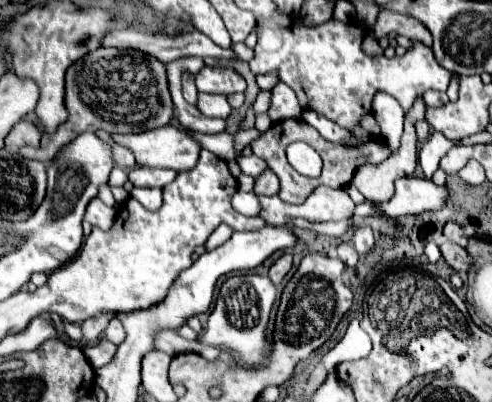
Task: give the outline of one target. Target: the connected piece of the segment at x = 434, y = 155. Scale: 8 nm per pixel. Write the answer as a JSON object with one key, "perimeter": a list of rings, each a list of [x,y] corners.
{"perimeter":[[[431,131],[431,135],[427,137],[427,141],[423,143],[423,147],[419,151],[419,165],[423,169],[425,179],[431,179],[431,175],[437,171],[437,165],[439,165],[443,153],[447,153],[453,145],[459,145],[459,143],[449,141],[439,131]]]}

